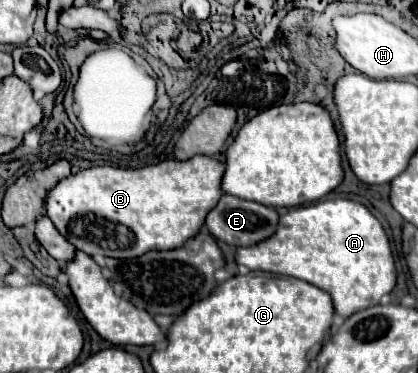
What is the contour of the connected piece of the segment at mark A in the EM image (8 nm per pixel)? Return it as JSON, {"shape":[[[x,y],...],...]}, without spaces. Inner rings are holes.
{"shape":[[[348,198],[292,208],[280,216],[274,236],[260,244],[238,248],[236,262],[248,270],[264,270],[306,280],[330,292],[336,314],[342,316],[352,316],[380,304],[382,296],[390,294],[396,286],[394,252],[382,222],[364,204]]]}

